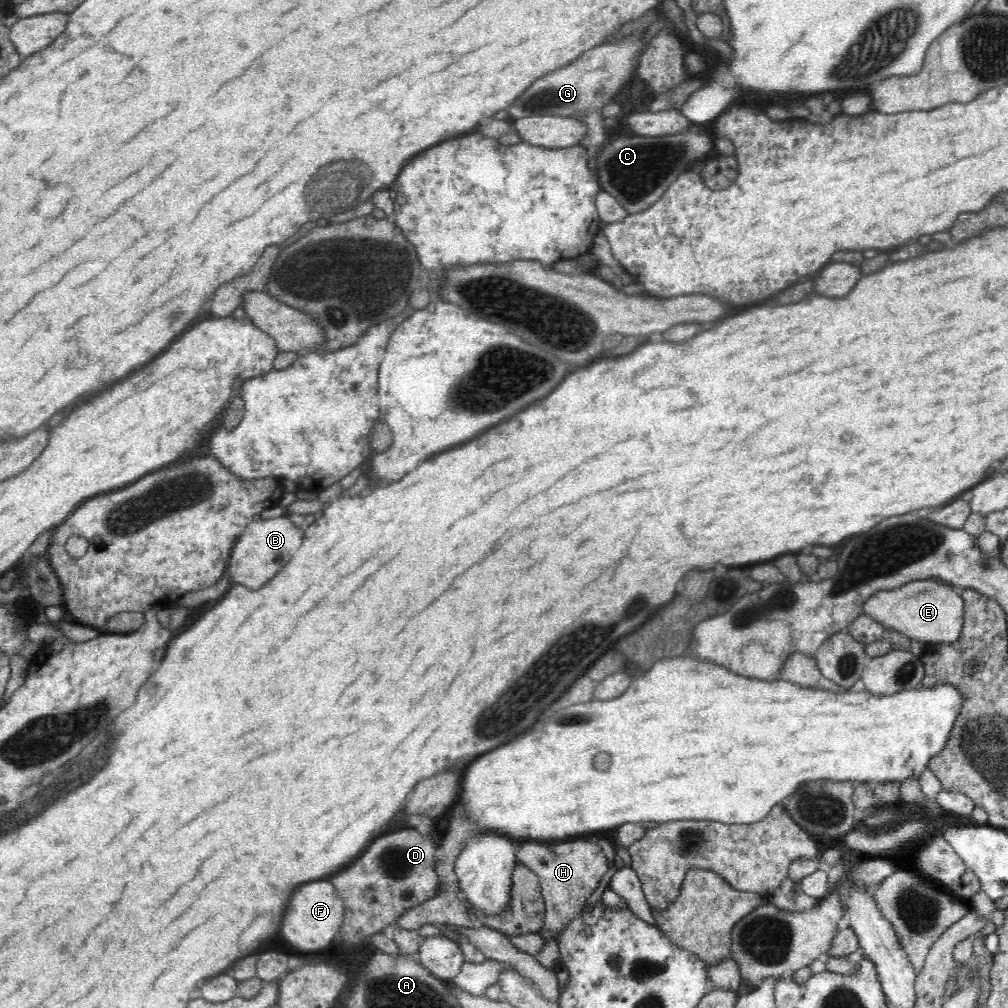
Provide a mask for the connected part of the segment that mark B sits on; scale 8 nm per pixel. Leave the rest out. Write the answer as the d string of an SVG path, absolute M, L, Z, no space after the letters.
M286 513L281 517L250 522L232 549L228 562L230 580L250 590L262 588L262 584L274 578L274 575L277 575L293 557L302 542L304 531L304 528L293 524Z

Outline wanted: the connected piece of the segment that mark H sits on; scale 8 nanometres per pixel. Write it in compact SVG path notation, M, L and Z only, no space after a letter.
M528 842L518 848L518 864L526 864L540 879L541 894L545 903L543 928L558 933L564 930L586 908L588 898L598 888L598 883L608 872L606 856L595 842Z

